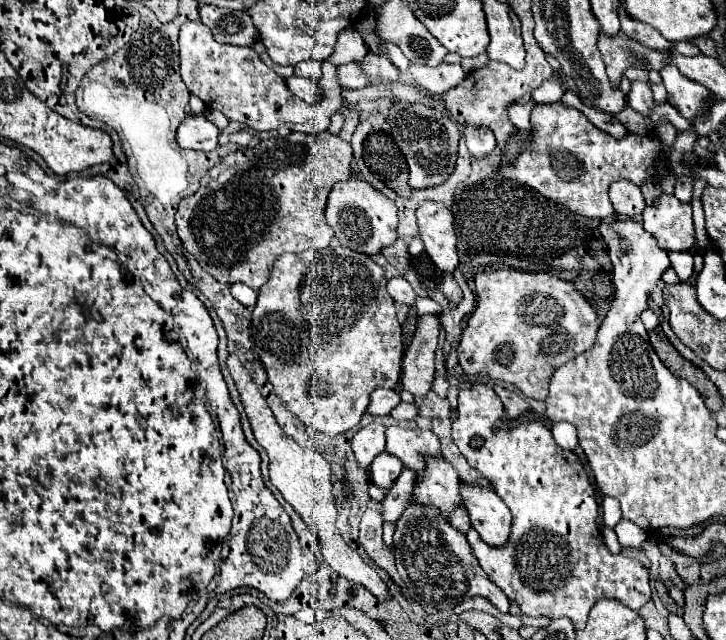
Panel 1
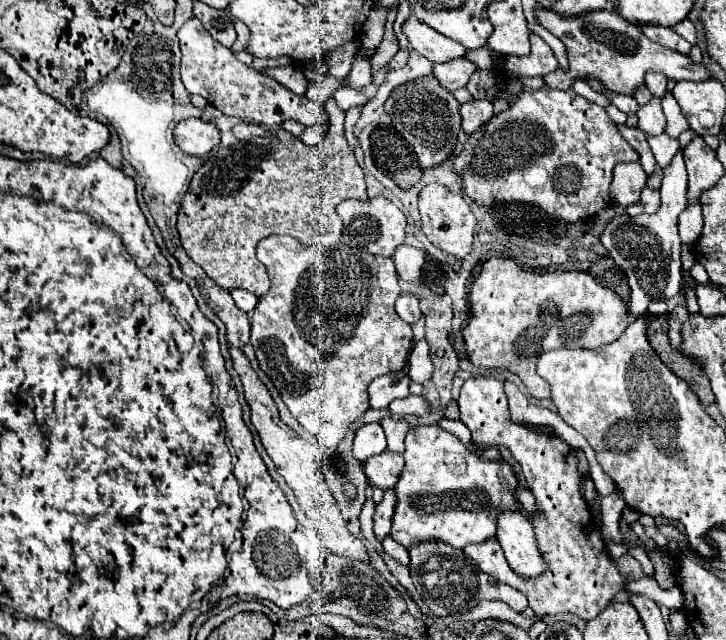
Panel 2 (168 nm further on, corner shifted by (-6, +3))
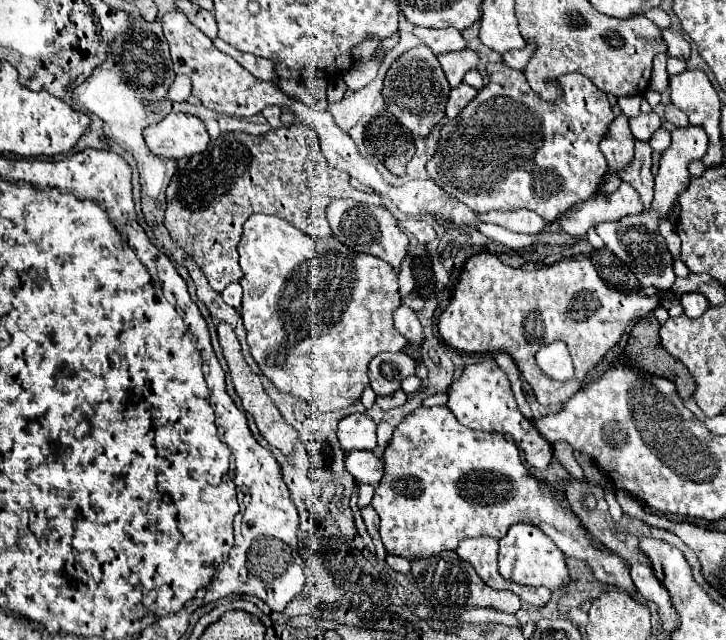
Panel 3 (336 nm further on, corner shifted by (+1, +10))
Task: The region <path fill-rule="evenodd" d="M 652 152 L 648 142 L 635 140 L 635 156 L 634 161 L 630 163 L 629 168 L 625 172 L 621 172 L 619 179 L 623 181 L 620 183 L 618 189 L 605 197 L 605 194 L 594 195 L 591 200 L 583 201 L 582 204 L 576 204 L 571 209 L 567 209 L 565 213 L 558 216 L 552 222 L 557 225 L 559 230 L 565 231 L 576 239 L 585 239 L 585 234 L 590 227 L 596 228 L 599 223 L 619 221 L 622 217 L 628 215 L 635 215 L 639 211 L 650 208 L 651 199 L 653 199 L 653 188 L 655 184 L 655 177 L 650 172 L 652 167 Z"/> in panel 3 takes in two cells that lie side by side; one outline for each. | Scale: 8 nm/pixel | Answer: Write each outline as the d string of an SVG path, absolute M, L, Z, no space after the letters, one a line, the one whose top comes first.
M635 140L634 161L625 172L621 172L619 179L632 185L642 200L643 210L650 208L653 199L655 177L650 172L652 167L652 152L648 142Z
M623 182L609 197L601 193L594 195L591 200L567 209L552 223L576 239L585 239L590 227L596 228L599 223L619 221L622 217L635 215L639 211L643 211L639 194L632 185Z

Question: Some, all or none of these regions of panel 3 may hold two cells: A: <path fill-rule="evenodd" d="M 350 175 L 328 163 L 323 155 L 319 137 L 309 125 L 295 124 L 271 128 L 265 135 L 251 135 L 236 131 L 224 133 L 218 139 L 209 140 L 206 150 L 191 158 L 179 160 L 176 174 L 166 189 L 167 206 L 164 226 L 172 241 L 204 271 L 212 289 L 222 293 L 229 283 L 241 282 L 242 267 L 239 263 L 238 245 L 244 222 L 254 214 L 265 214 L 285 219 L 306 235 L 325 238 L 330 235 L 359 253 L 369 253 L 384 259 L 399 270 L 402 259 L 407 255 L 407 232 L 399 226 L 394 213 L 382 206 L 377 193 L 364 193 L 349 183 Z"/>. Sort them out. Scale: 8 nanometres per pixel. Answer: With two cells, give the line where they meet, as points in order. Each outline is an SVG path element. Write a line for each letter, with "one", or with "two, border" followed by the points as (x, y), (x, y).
A: two, border (381, 205), (362, 203), (347, 197), (334, 197), (326, 206), (326, 218), (330, 226)

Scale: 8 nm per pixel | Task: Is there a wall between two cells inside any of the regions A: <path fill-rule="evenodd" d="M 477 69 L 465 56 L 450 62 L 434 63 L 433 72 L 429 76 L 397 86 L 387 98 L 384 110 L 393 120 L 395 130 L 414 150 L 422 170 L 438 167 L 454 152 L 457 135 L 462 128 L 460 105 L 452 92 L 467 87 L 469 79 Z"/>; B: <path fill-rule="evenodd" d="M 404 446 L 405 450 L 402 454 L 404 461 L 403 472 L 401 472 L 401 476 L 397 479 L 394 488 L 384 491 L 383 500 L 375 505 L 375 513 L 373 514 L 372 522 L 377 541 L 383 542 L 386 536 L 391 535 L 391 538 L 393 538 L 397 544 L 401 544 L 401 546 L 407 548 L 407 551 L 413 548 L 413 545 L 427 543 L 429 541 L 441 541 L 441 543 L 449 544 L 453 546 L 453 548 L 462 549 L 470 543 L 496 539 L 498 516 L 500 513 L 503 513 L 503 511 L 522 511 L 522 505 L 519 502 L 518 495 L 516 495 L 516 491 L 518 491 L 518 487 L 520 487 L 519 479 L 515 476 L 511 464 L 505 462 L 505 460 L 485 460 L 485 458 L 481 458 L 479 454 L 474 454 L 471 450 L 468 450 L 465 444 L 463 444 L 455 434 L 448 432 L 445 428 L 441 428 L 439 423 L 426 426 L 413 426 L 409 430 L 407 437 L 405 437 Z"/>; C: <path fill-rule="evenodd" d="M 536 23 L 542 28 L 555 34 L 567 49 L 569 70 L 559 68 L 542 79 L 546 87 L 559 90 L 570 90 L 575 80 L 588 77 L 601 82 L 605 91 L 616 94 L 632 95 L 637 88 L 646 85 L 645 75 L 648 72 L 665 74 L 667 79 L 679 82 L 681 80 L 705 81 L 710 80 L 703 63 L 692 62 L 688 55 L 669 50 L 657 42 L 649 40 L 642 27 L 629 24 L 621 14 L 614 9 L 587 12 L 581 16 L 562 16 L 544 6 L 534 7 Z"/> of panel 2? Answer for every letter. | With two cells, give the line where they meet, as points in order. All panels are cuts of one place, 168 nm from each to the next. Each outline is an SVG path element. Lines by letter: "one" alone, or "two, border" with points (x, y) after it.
A: two, border (432, 72), (440, 84), (451, 93)
B: two, border (393, 489), (396, 502), (392, 511), (389, 528), (390, 534)
C: one

